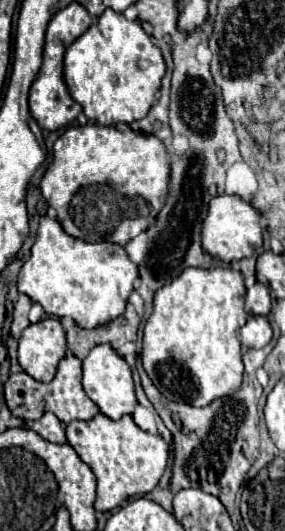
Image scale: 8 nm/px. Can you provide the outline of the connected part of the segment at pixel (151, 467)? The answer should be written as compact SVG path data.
M97 413L91 421L71 421L65 429L65 435L67 443L97 477L97 511L111 511L127 497L153 491L167 467L167 443L159 435L141 431L131 415L123 415L119 421L111 421L109 417Z

